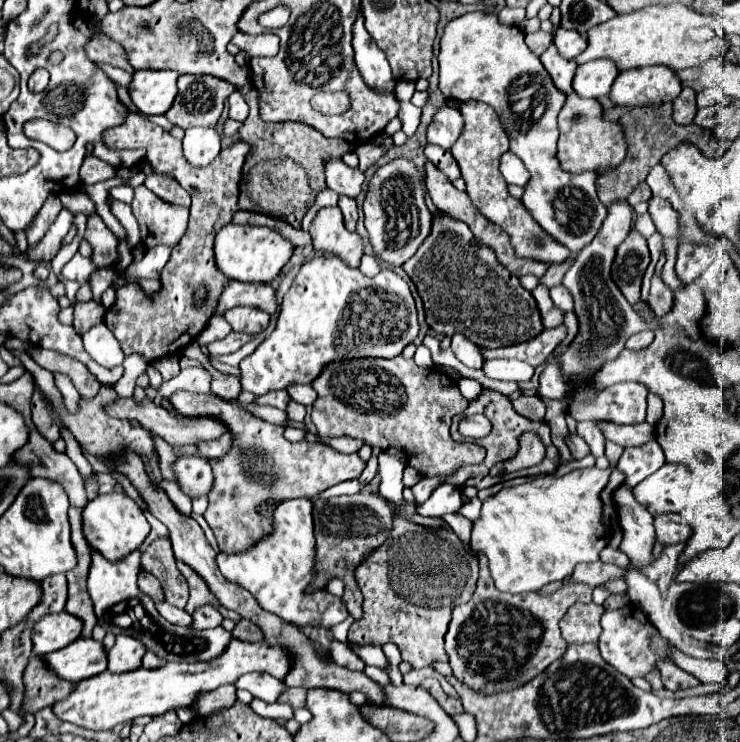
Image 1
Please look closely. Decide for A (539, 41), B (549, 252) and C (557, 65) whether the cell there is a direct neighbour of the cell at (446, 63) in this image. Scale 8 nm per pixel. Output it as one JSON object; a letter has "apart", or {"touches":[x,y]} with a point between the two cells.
{"A":{"touches":[529,48]},"B":{"touches":[543,229]},"C":{"touches":[551,77]}}

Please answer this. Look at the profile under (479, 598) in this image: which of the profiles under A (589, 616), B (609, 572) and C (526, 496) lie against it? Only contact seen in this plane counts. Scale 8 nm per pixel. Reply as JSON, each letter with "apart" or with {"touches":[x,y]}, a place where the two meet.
{"A":{"touches":[565,613]},"B":{"touches":[582,583]},"C":{"touches":[495,584]}}

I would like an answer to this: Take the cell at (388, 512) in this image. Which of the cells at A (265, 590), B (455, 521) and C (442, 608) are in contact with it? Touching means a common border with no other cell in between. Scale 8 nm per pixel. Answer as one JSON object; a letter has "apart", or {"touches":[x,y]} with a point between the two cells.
{"A":{"touches":[314,554]},"B":"apart","C":{"touches":[363,562]}}

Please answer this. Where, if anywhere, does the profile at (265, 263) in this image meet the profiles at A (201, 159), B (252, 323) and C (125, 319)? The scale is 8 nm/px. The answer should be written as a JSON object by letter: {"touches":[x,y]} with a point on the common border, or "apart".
{"A":"apart","B":"apart","C":{"touches":[214,254]}}

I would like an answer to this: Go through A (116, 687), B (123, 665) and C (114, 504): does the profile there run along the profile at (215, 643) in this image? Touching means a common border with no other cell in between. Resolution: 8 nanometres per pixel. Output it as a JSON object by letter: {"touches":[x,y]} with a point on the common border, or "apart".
{"A":{"touches":[201,661]},"B":{"touches":[133,637]},"C":{"touches":[113,560]}}

